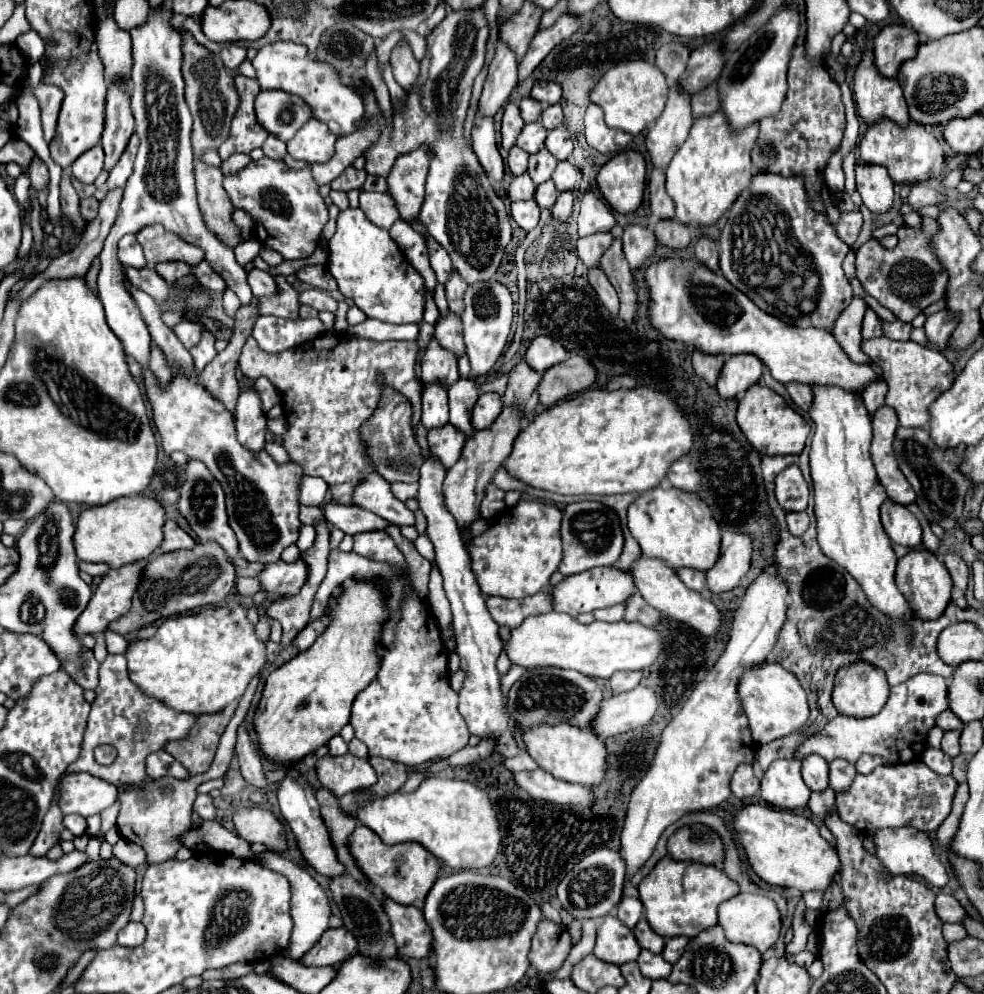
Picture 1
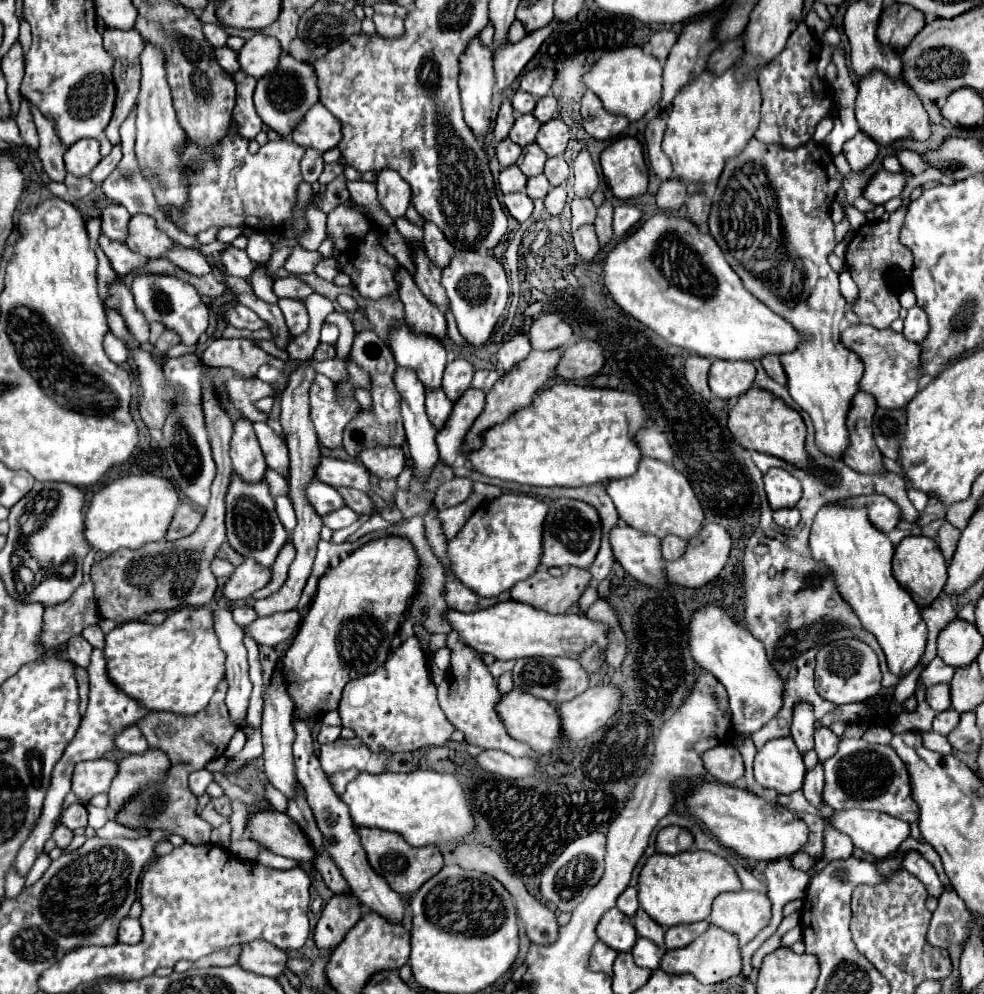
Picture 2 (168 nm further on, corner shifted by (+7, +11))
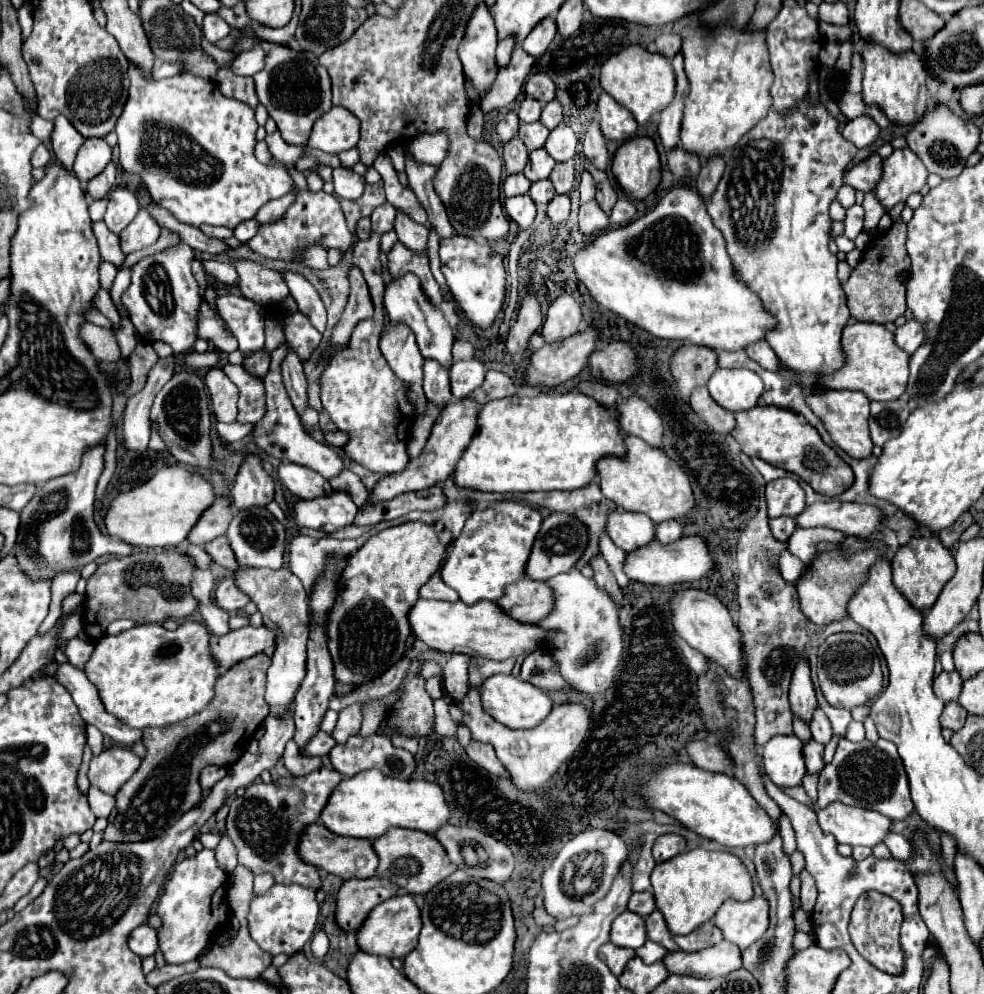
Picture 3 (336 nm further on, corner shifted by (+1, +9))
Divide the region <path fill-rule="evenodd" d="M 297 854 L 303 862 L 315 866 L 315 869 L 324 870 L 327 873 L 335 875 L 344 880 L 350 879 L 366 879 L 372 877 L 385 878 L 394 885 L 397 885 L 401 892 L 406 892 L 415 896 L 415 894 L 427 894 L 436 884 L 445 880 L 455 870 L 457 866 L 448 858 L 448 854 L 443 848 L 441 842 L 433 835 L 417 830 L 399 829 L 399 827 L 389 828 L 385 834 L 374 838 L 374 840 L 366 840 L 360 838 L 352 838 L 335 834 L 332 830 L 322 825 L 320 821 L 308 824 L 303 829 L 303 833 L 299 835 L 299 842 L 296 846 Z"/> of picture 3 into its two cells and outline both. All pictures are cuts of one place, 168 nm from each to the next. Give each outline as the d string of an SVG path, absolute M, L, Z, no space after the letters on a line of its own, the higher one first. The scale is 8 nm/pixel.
M320 821L308 824L303 829L303 833L299 835L296 849L303 862L315 866L315 869L335 875L343 881L376 877L378 856L373 850L372 841L340 836L327 829Z
M389 828L385 834L372 840L373 850L378 856L376 877L385 878L397 885L401 892L427 894L436 884L445 880L457 866L448 858L448 854L441 842L433 835L417 830Z

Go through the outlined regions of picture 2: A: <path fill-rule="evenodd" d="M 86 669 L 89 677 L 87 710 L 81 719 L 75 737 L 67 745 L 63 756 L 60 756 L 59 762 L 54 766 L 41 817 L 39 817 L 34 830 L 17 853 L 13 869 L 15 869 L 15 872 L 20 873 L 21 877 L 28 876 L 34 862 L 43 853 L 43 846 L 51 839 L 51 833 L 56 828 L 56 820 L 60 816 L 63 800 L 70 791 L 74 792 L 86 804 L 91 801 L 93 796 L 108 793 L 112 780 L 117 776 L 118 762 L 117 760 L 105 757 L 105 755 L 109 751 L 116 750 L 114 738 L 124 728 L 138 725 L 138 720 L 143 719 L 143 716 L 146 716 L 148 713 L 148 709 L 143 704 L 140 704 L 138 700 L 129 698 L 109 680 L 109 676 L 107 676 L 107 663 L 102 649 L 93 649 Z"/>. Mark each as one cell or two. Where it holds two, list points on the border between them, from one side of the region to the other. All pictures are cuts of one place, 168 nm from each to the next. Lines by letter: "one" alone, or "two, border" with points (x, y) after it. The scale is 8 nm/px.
A: two, border (104, 757), (79, 761), (74, 766), (71, 775), (71, 790)

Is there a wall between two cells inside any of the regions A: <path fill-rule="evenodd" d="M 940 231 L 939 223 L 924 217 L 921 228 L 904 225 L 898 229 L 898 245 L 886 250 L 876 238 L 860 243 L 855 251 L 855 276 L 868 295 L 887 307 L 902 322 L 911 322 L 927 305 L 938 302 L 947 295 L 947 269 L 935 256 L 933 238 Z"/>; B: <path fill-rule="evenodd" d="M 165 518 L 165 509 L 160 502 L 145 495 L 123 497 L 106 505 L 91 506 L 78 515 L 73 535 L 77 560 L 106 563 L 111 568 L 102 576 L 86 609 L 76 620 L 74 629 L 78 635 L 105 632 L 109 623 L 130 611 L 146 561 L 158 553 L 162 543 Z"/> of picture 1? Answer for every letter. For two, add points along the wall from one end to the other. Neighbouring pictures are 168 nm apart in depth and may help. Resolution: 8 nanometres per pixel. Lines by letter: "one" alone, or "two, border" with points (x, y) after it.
A: one
B: two, border (145, 561), (138, 560), (111, 568)

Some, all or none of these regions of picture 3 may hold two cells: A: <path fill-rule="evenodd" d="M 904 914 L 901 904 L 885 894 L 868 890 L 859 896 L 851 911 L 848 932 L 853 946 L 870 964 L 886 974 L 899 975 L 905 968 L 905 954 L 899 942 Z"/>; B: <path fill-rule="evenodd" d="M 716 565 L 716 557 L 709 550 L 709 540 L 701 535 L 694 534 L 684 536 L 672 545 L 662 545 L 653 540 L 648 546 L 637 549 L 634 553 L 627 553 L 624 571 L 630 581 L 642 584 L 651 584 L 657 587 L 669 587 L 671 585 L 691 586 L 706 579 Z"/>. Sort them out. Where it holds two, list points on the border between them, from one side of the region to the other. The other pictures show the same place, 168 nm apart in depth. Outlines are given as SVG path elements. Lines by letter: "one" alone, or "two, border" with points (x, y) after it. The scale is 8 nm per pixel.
A: one
B: one

